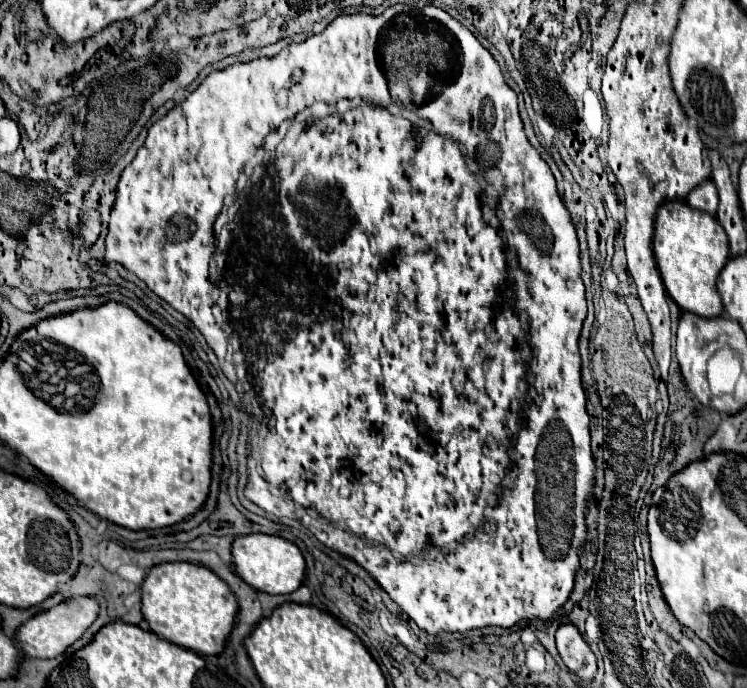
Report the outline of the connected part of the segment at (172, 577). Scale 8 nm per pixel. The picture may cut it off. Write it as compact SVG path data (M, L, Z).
M162 563L142 583L142 613L150 631L200 655L218 655L234 627L238 601L230 587L208 567L194 563Z

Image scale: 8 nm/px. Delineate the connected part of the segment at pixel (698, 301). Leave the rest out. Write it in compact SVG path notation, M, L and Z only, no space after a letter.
M686 201L662 203L654 223L654 257L666 291L682 311L700 317L722 315L722 299L716 291L716 279L730 259L730 251L728 237L716 217L692 209Z

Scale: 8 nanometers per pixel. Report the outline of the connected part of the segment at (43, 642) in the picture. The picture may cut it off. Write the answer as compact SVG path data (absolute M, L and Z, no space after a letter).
M74 597L74 599L62 601L60 605L40 613L40 615L34 615L30 621L24 623L16 633L18 645L20 645L20 649L24 651L26 657L38 657L38 659L58 657L74 641L78 641L84 635L84 631L96 621L98 609L100 609L100 605L94 597Z

